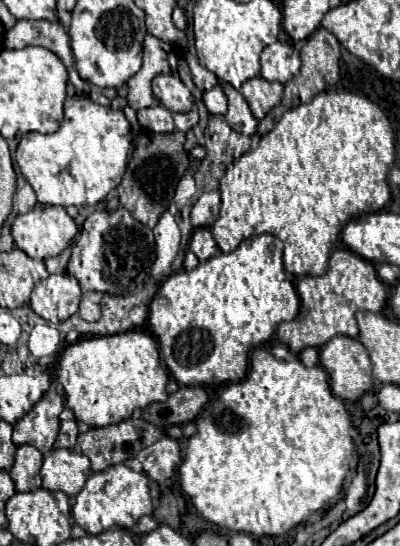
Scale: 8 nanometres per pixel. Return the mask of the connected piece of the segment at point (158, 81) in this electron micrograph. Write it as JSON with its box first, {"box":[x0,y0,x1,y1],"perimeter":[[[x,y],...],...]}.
{"box":[152,75,192,113],"perimeter":[[[156,75],[152,81],[154,97],[174,113],[184,113],[192,109],[192,95],[178,75]]]}

